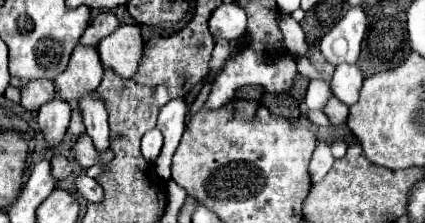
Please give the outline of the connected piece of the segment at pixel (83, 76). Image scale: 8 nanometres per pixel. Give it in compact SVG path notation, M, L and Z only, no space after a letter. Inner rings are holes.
M78 45L70 57L68 69L54 81L54 85L62 101L74 103L80 97L96 91L102 77L104 77L104 67L96 49L86 49Z

